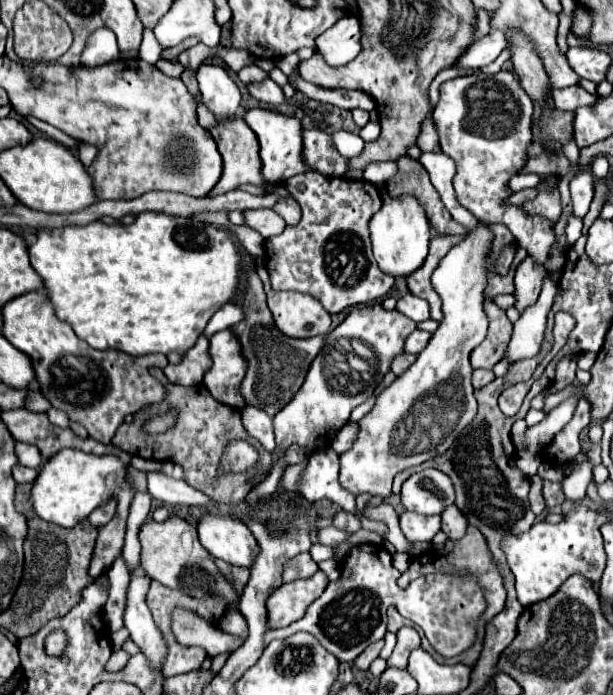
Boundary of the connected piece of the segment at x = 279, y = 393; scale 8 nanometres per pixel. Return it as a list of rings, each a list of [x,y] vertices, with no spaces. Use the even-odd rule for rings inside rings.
[[[248,268],[242,312],[244,312],[244,318],[238,324],[230,326],[230,332],[238,338],[242,356],[248,364],[244,382],[240,386],[240,394],[248,406],[256,406],[274,418],[274,414],[278,414],[292,400],[292,396],[300,390],[306,378],[306,372],[312,360],[318,356],[326,336],[320,334],[314,338],[292,340],[292,338],[286,338],[282,332],[278,332],[272,322],[272,314],[266,306],[266,294],[262,290],[262,280],[252,268]]]

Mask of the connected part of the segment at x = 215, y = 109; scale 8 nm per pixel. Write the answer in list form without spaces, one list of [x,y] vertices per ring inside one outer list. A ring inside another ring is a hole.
[[[202,64],[196,72],[196,80],[206,108],[216,116],[216,120],[234,120],[236,112],[240,112],[240,90],[228,76],[226,68],[218,64]]]

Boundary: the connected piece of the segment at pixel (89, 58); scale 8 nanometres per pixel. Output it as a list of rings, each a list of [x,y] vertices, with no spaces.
[[[98,28],[86,44],[82,52],[82,64],[86,66],[100,66],[106,62],[113,62],[120,58],[120,50],[116,44],[116,37],[112,30]]]

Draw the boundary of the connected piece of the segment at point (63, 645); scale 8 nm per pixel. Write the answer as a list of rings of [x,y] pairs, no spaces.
[[[54,630],[54,632],[48,634],[44,644],[46,644],[48,656],[62,656],[64,650],[68,648],[68,636],[66,636],[64,630]]]

